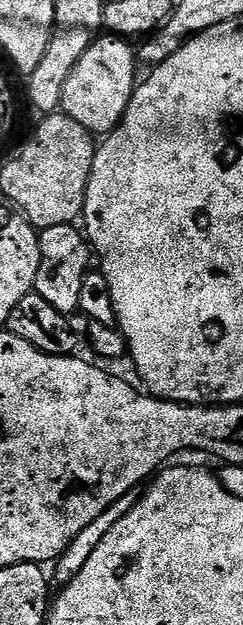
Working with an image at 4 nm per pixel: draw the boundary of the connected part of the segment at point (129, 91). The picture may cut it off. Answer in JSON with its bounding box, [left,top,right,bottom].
[60,34,135,134]

